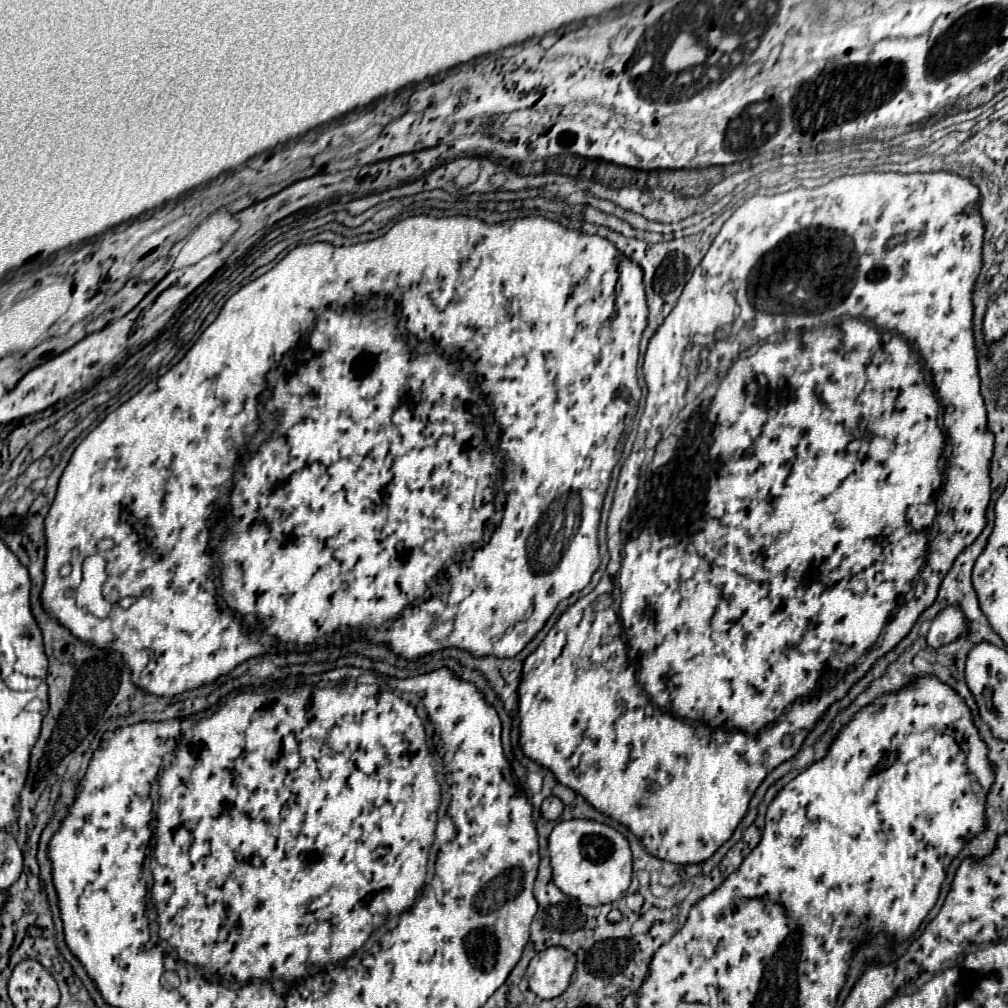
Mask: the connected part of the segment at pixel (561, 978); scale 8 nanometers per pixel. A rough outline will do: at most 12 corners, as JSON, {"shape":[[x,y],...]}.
{"shape":[[565,947],[537,953],[527,967],[539,999],[571,983],[575,955]]}

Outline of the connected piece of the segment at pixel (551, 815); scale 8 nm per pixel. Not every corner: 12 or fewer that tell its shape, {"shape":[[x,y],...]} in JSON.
{"shape":[[555,797],[545,799],[541,813],[549,821],[557,821],[563,803]]}

